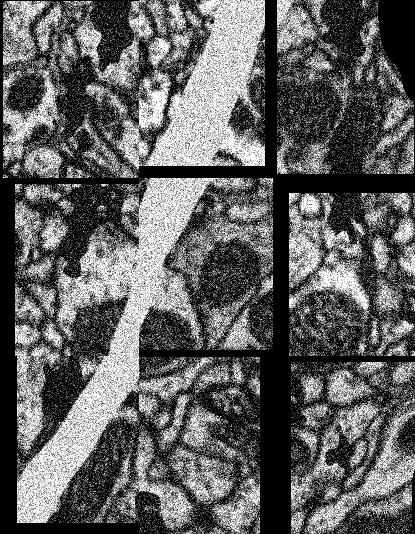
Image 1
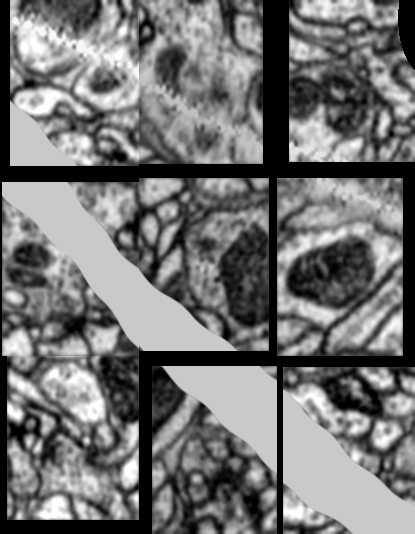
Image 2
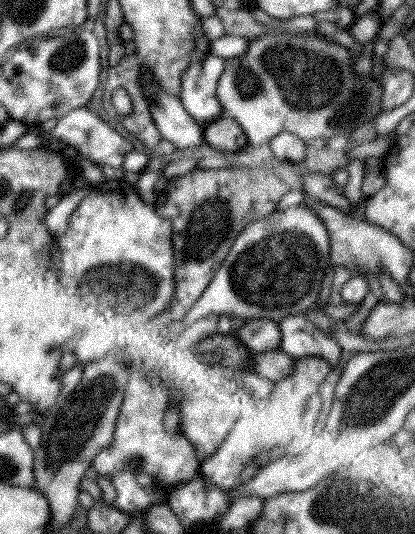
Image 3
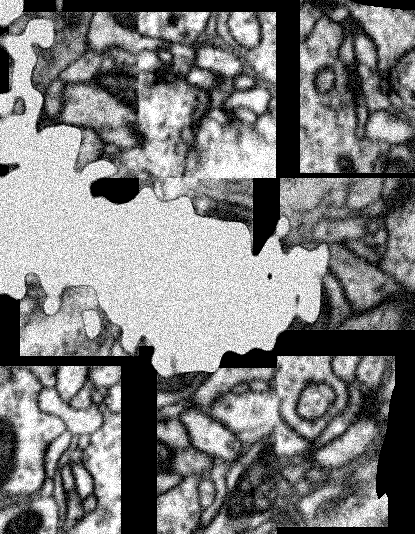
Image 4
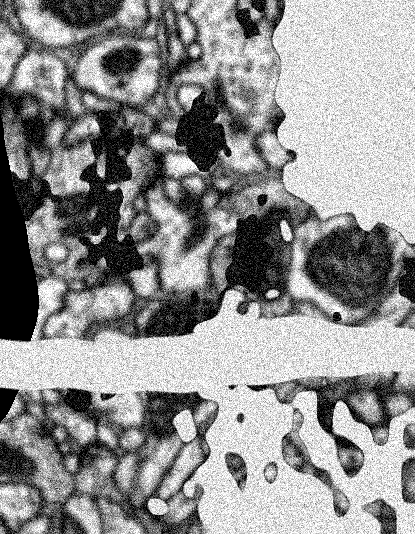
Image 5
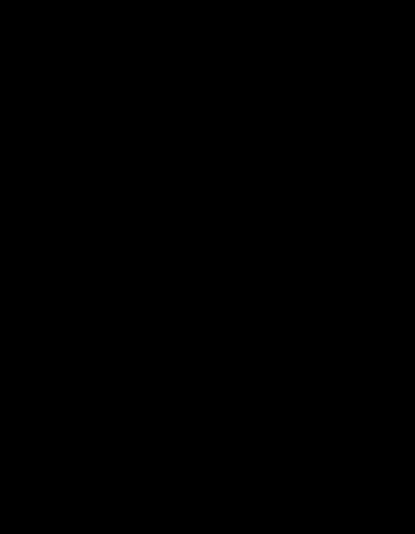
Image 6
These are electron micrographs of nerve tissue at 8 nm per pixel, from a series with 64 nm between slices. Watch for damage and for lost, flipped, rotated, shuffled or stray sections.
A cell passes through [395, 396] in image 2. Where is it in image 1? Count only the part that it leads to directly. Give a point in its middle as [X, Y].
[319, 416]

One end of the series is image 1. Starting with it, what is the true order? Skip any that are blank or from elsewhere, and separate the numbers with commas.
1, 3, 4, 5, 2

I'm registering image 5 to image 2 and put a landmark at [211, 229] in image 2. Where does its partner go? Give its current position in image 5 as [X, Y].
[236, 208]

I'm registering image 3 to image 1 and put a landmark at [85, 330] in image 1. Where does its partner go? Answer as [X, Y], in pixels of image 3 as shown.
[85, 287]

